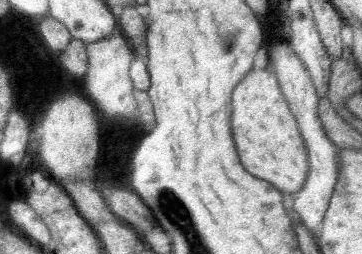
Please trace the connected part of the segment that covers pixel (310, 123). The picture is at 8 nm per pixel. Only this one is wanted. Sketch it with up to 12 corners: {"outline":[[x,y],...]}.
{"outline":[[288,43],[268,63],[288,101],[308,165],[288,205],[318,237],[338,181],[338,149],[318,121],[316,87]]}

